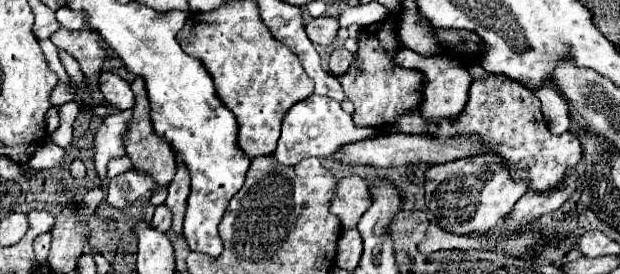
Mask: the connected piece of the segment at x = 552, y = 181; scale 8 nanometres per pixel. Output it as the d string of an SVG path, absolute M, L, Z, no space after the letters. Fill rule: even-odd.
M472 64L468 70L482 70L474 76L474 84L468 92L466 112L462 112L462 120L458 124L438 124L438 128L422 128L422 120L418 120L418 112L410 112L398 124L390 126L390 132L404 132L404 134L436 134L440 138L448 136L468 136L478 134L488 142L494 154L506 158L508 168L514 172L516 178L528 178L530 190L546 190L558 186L566 168L576 166L582 158L582 146L574 132L552 134L546 126L546 120L540 110L540 100L522 84L502 76L502 74L488 74L480 64Z

